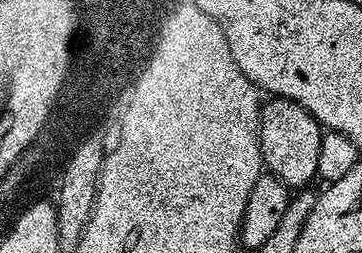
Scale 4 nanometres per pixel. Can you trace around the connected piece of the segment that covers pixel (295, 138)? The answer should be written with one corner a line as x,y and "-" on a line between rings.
269,97
260,104
261,116
258,117
258,141
261,143
261,162
267,168
268,174
279,177
290,189
305,189
309,182
317,179
317,166
319,165
319,141
323,134
320,123
307,113
295,101
280,97

